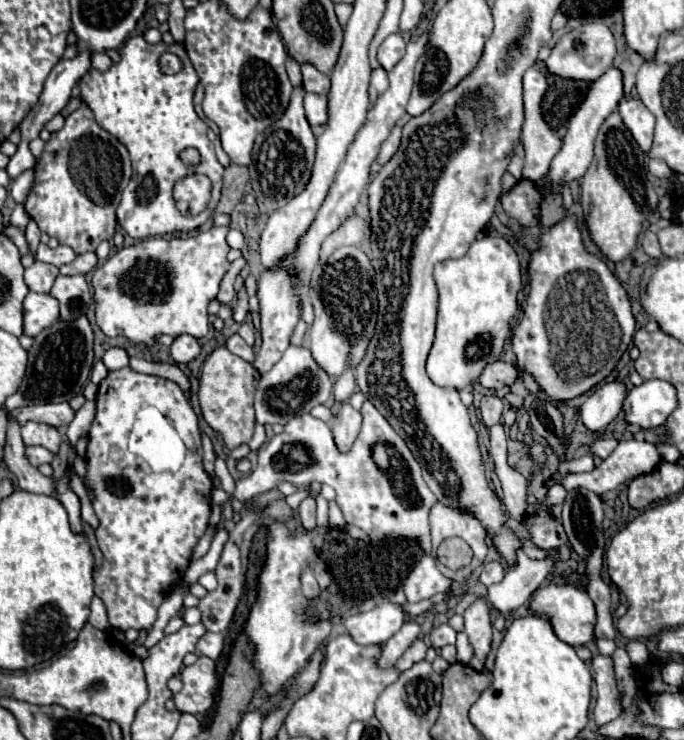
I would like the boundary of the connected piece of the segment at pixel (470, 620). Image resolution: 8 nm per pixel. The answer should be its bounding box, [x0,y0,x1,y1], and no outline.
[464,601,492,671]

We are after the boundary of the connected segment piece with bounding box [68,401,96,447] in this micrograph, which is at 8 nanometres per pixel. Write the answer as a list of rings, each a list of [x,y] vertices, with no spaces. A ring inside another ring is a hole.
[[[86,401],[82,405],[82,409],[76,411],[76,417],[74,421],[68,425],[68,441],[72,447],[76,447],[76,441],[88,433],[90,429],[90,423],[94,419],[94,413],[96,413],[96,403],[94,401]]]

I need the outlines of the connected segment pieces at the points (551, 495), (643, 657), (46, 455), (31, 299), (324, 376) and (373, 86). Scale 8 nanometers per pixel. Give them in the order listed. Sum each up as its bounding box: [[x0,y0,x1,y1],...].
[[546,481,566,505],[626,639,648,667],[26,447,54,467],[24,291,58,337],[254,345,332,425],[370,67,388,103]]

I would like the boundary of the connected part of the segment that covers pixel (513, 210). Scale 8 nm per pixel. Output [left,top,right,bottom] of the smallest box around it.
[500,179,542,227]

